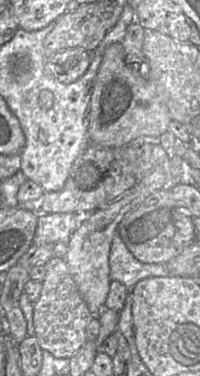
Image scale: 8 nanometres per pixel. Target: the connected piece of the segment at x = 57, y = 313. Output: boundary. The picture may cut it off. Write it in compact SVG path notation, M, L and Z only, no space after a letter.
M54 255L44 266L45 277L41 293L33 303L35 337L42 350L56 358L69 359L87 340L86 327L92 314L70 275L65 258Z

